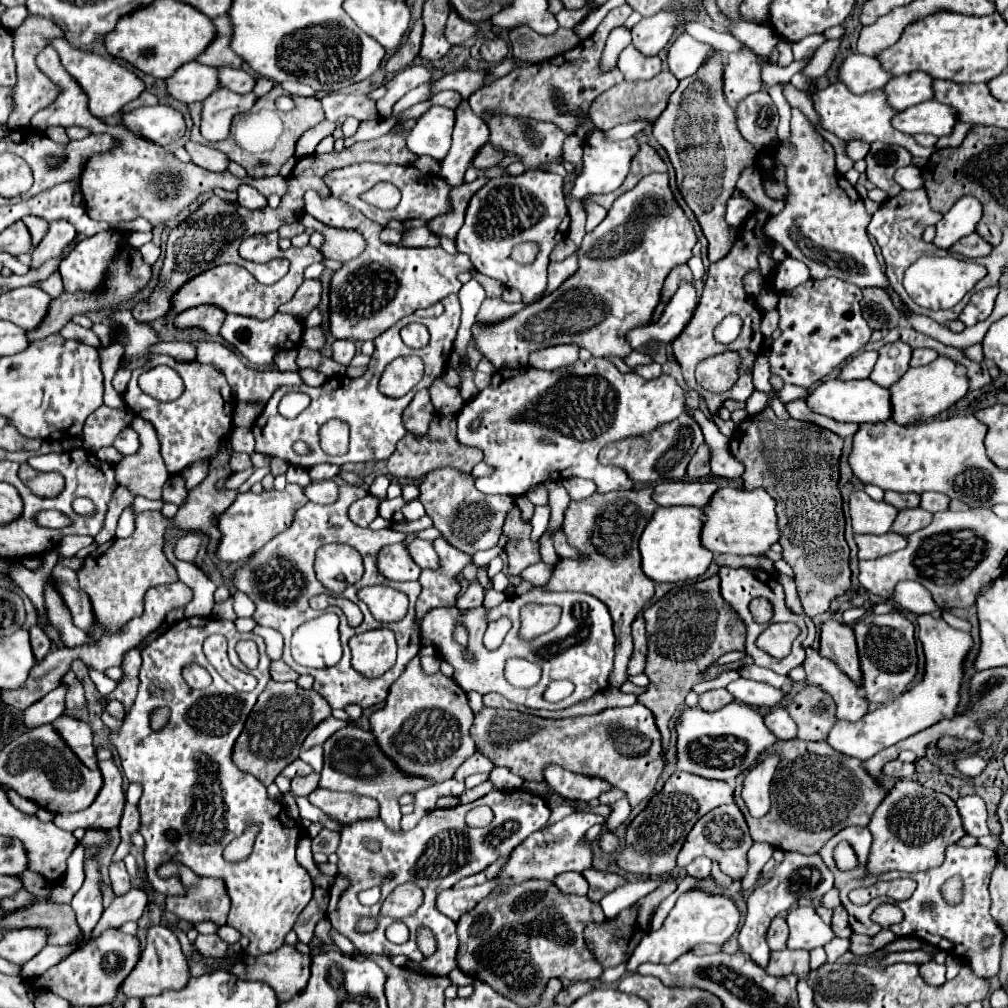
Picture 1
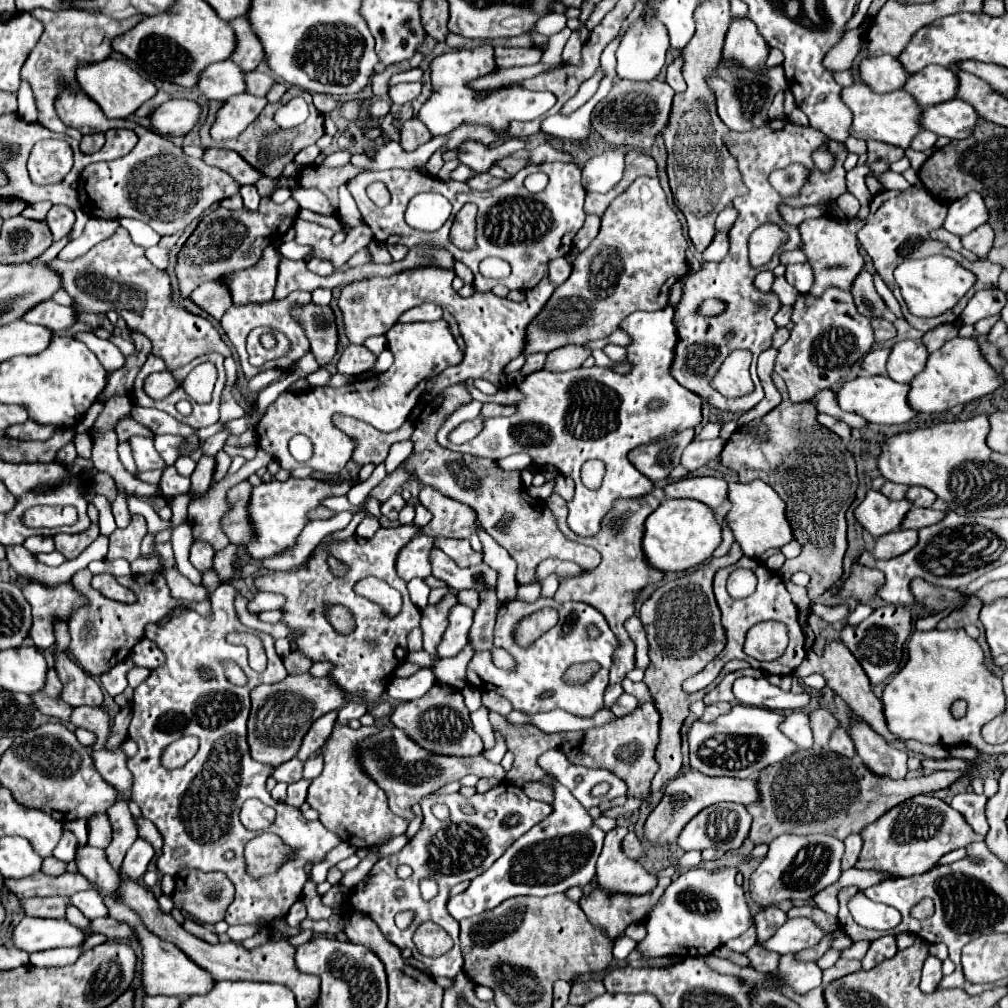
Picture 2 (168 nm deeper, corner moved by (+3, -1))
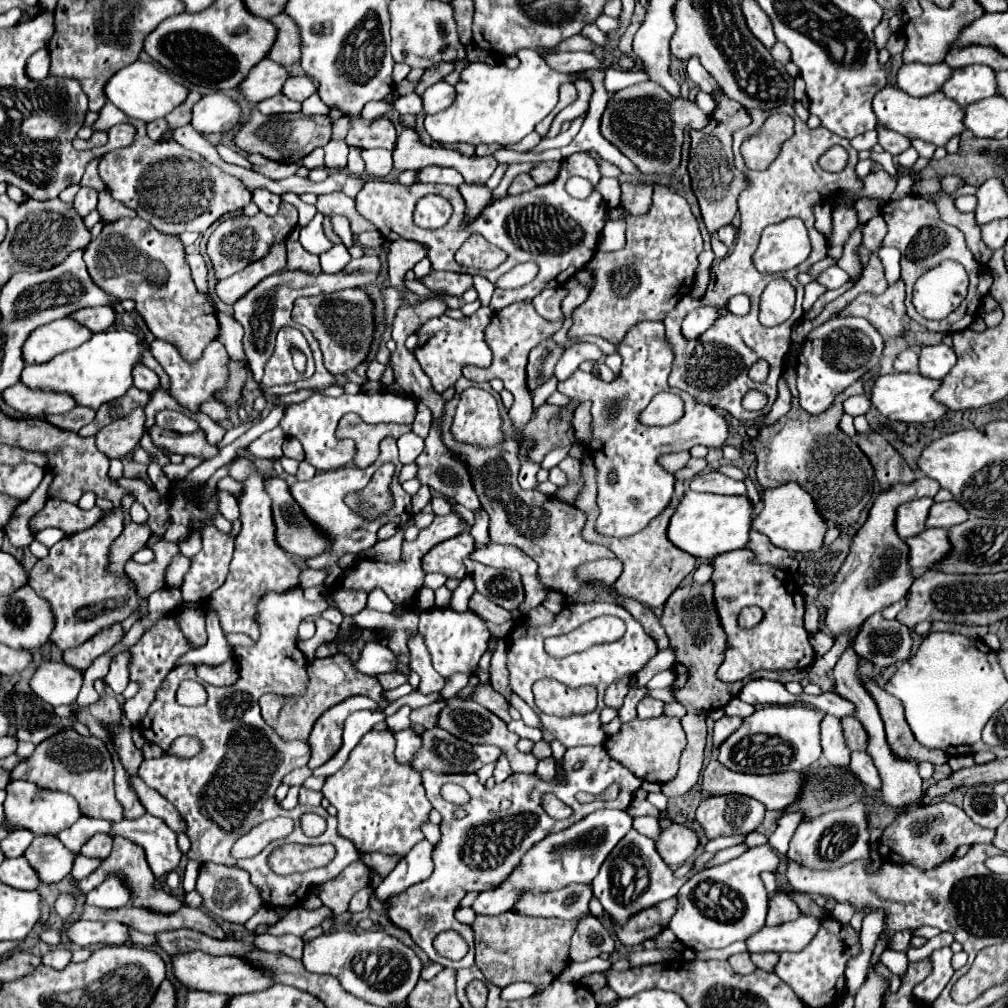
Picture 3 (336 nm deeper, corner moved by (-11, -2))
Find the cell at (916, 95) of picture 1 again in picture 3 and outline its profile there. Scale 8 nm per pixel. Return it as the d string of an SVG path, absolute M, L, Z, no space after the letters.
M981 64L967 66L967 68L955 68L947 84L943 84L941 92L947 98L959 102L959 106L969 106L997 92L995 72Z

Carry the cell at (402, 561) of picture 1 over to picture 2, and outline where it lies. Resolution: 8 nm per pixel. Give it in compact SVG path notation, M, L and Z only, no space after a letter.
M419 535L417 539L413 539L413 543L407 543L401 549L401 555L397 559L397 573L401 575L403 581L431 575L429 553L433 549L433 543L435 543L435 537Z

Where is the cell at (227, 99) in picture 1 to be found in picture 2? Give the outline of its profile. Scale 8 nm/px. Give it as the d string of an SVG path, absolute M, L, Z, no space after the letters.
M241 93L225 101L221 111L217 113L215 125L211 127L211 137L217 141L237 137L249 123L253 123L259 117L267 103L267 99L249 93Z

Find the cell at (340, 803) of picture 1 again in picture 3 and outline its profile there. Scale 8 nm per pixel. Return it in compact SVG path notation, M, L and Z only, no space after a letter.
M389 730L367 732L351 752L347 764L329 776L323 796L337 808L339 834L363 852L405 856L423 840L421 822L427 820L431 802L425 796L421 774L395 760L395 736Z

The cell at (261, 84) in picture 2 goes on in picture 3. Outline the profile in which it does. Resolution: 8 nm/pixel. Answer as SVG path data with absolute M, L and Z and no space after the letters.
M289 76L289 80L285 82L281 94L285 94L291 100L303 102L313 92L315 92L315 84L311 82L311 78L307 78L307 76Z

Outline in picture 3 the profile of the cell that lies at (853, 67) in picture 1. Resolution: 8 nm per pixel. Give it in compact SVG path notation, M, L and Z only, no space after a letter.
M905 62L897 70L897 88L909 96L929 96L937 92L943 82L949 78L951 68L941 64L923 64L923 62Z

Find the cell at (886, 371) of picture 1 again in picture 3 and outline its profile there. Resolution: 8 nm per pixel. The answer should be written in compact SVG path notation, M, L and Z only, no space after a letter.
M937 344L937 346L925 346L919 352L919 374L941 380L957 362L957 356L951 346Z

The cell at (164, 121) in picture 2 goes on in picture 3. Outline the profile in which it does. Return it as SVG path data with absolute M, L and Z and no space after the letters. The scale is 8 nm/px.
M215 92L203 96L193 106L191 126L199 134L223 134L239 124L239 104L225 96L223 92Z

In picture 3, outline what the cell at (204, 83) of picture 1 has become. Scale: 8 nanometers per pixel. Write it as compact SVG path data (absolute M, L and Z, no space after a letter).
M265 58L259 64L255 64L255 68L251 68L247 80L243 80L243 84L239 84L239 92L245 100L257 104L269 96L279 94L287 76L289 74L283 66L273 64L271 60Z

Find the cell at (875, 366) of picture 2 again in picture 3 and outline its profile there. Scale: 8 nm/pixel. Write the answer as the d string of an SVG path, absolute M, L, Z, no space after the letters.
M907 348L907 350L903 350L903 352L895 358L893 368L895 368L897 372L917 372L917 360L919 360L917 352L915 352L913 348Z

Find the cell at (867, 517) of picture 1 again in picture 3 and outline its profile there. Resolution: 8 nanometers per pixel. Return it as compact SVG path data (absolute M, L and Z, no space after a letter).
M919 498L905 502L897 508L897 518L895 518L895 528L901 538L915 536L925 530L925 518L927 512L933 504L933 498Z

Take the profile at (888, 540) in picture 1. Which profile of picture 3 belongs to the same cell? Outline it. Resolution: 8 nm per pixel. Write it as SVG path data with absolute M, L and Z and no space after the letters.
M927 528L919 536L907 538L905 544L909 546L909 566L913 568L913 572L931 568L951 548L947 530L943 528Z

